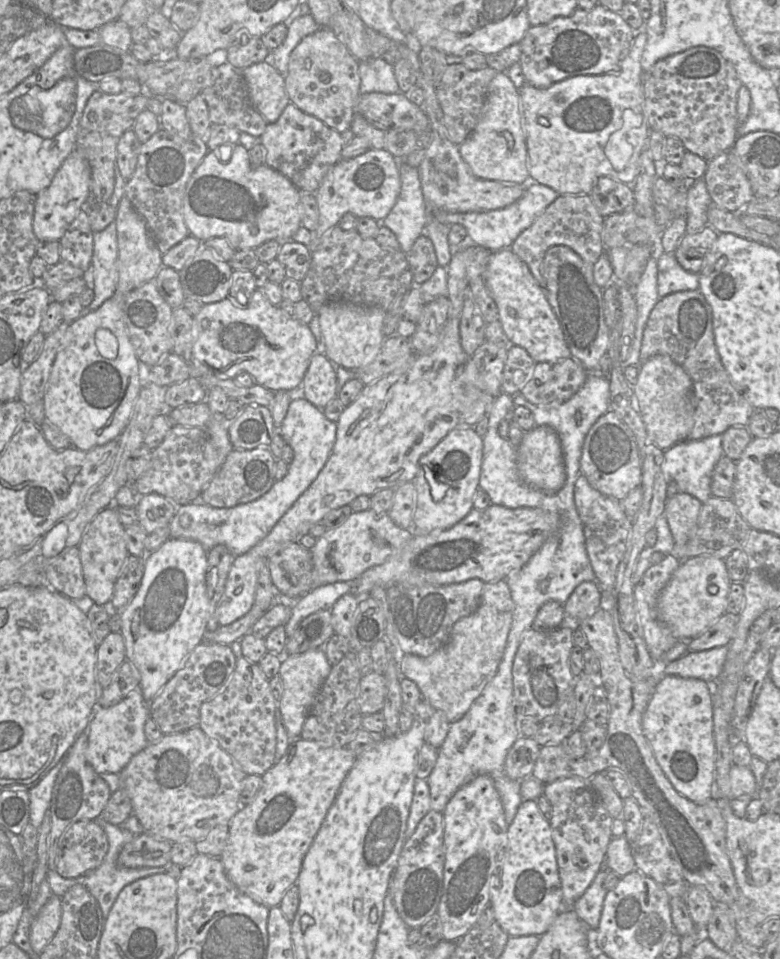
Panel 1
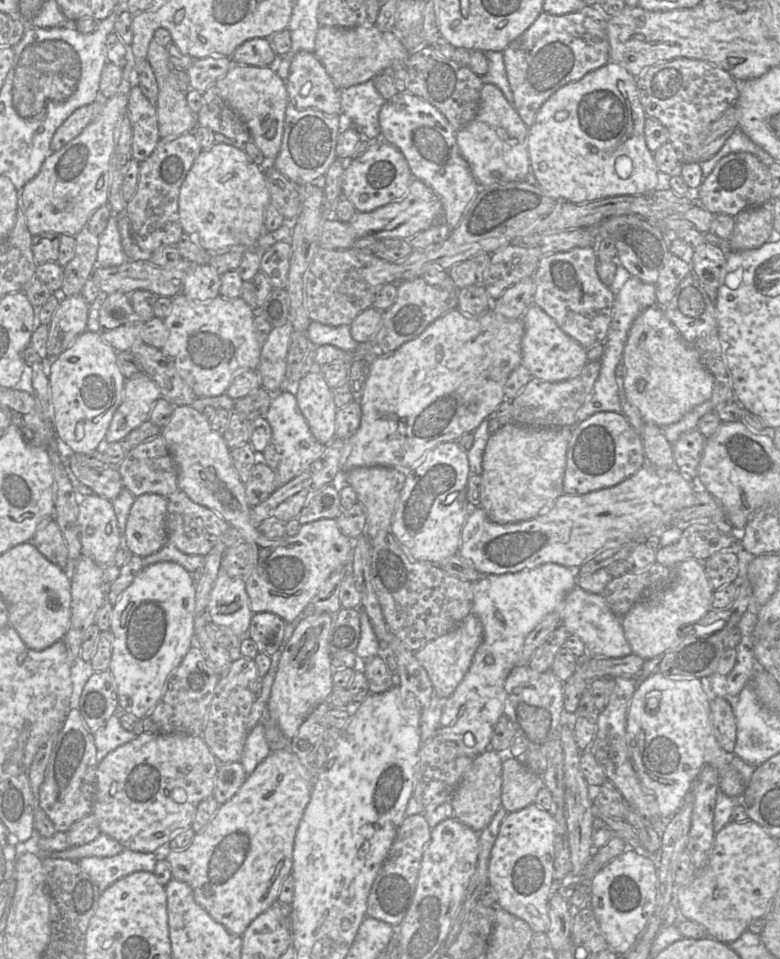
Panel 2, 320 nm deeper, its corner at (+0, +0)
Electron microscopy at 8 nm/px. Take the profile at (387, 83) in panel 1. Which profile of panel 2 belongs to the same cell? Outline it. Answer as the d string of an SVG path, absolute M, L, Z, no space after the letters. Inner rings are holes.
M373 79L342 89L342 117L346 123L356 127L363 138L381 140L379 113L385 102Z

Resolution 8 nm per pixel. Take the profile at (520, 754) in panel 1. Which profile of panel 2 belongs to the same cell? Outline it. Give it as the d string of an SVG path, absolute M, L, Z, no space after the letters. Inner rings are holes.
M487 749L482 754L474 757L451 799L453 817L478 834L488 826L502 806L502 761L503 755L492 749Z

